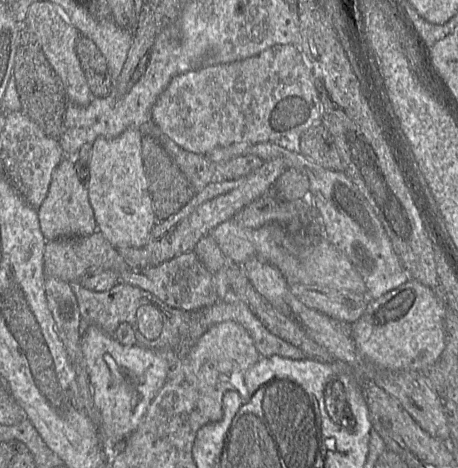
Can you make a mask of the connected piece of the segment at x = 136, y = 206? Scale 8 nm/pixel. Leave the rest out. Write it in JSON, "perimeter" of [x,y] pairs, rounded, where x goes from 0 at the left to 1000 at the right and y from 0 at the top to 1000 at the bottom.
{"perimeter":[[[286,271],[255,293],[214,293],[201,308],[194,382],[188,393],[214,494],[247,528],[314,528],[341,476],[332,421],[308,329],[310,288],[301,271]]]}

